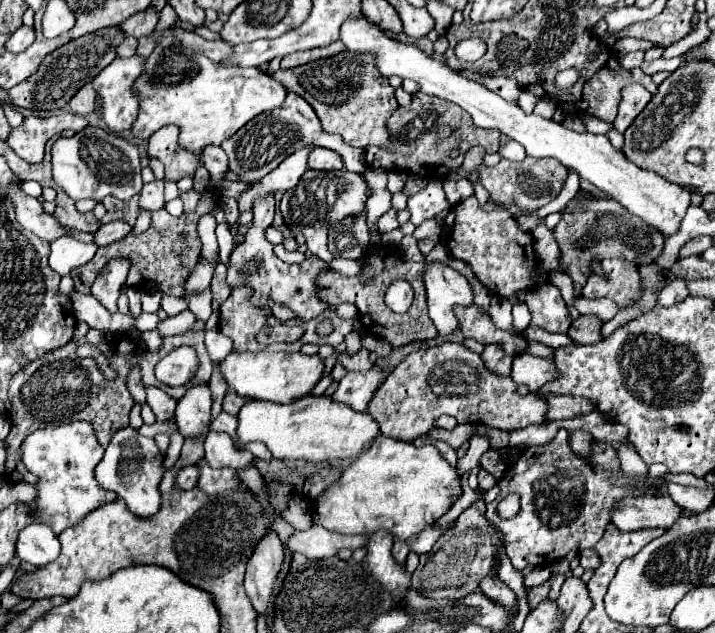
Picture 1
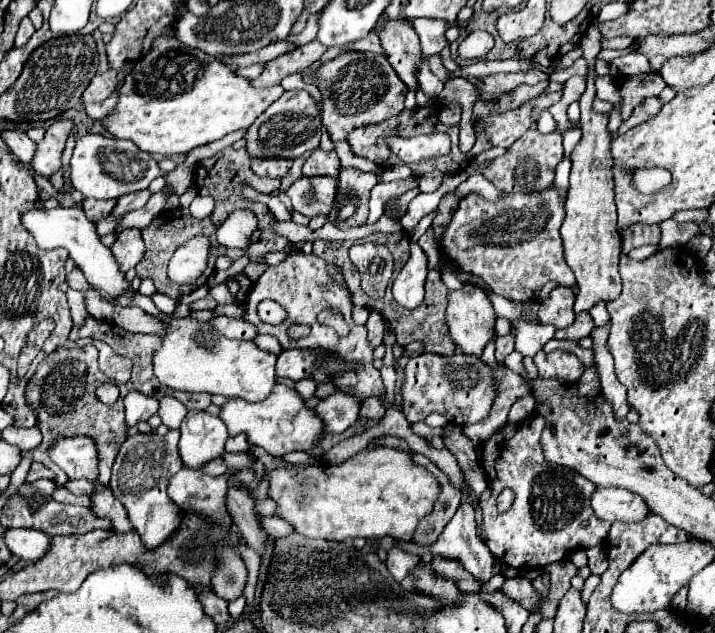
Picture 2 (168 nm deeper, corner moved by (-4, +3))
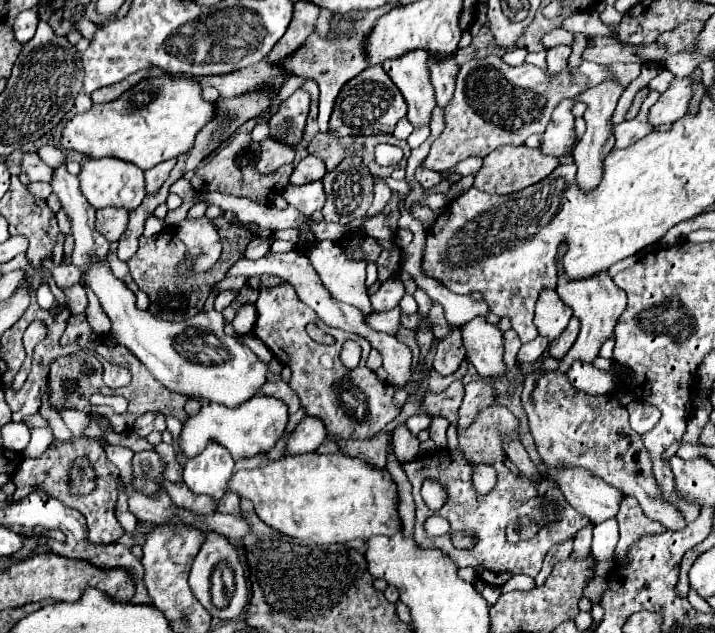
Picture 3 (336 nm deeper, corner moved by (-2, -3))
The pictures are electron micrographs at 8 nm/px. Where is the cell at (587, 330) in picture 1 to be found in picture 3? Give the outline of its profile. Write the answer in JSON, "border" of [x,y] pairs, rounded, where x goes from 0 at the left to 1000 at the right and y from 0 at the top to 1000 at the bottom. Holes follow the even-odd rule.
{"border":[[[797,502],[794,518],[792,518],[778,537],[769,540],[769,547],[766,547],[769,562],[786,566],[786,562],[800,550],[800,543],[806,540],[806,534],[808,534],[808,518],[811,518],[811,506],[808,506],[808,502]]]}

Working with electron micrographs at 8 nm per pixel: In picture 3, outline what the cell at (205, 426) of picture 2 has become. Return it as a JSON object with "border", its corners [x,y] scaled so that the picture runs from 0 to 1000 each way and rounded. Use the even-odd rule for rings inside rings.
{"border":[[[294,695],[277,720],[260,727],[255,742],[257,761],[271,780],[291,780],[308,790],[316,780],[316,761],[327,742],[327,727],[308,701]]]}

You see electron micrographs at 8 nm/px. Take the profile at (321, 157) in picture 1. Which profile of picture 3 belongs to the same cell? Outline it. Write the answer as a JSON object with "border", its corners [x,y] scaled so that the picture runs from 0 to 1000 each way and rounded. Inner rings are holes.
{"border":[[[428,246],[408,272],[406,288],[408,291],[431,291],[439,284],[450,284],[450,278],[456,275],[456,262],[448,250],[442,246]]]}

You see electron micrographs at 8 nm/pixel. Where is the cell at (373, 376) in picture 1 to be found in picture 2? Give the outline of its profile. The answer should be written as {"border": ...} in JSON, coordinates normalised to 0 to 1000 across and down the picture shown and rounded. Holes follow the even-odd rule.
{"border":[[[467,619],[456,632],[445,635],[445,641],[439,645],[439,654],[450,664],[453,682],[476,686],[498,667],[501,648],[503,641],[498,641],[498,635],[492,635],[490,629],[481,629],[481,622]]]}

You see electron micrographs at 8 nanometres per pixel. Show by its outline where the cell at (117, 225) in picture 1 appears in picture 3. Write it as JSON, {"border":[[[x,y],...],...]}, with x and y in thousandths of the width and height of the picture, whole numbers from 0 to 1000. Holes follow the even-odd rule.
{"border":[[[235,253],[235,256],[227,256],[227,259],[204,269],[204,300],[207,300],[207,306],[215,306],[215,303],[221,303],[221,297],[227,297],[227,291],[232,288],[232,278],[243,265],[243,259],[246,259],[246,253]]]}

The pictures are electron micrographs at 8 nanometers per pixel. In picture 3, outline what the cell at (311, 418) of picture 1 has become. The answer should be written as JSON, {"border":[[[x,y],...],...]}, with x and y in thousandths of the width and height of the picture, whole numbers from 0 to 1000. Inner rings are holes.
{"border":[[[355,626],[352,632],[347,632],[330,645],[319,645],[313,638],[291,635],[283,641],[280,654],[266,657],[260,664],[260,670],[255,673],[252,708],[255,708],[260,724],[274,720],[277,714],[285,711],[288,698],[294,692],[299,692],[302,698],[308,698],[322,714],[322,720],[327,727],[352,724],[361,717],[375,717],[386,705],[386,698],[397,689],[400,670],[403,670],[403,645],[389,629]]]}

